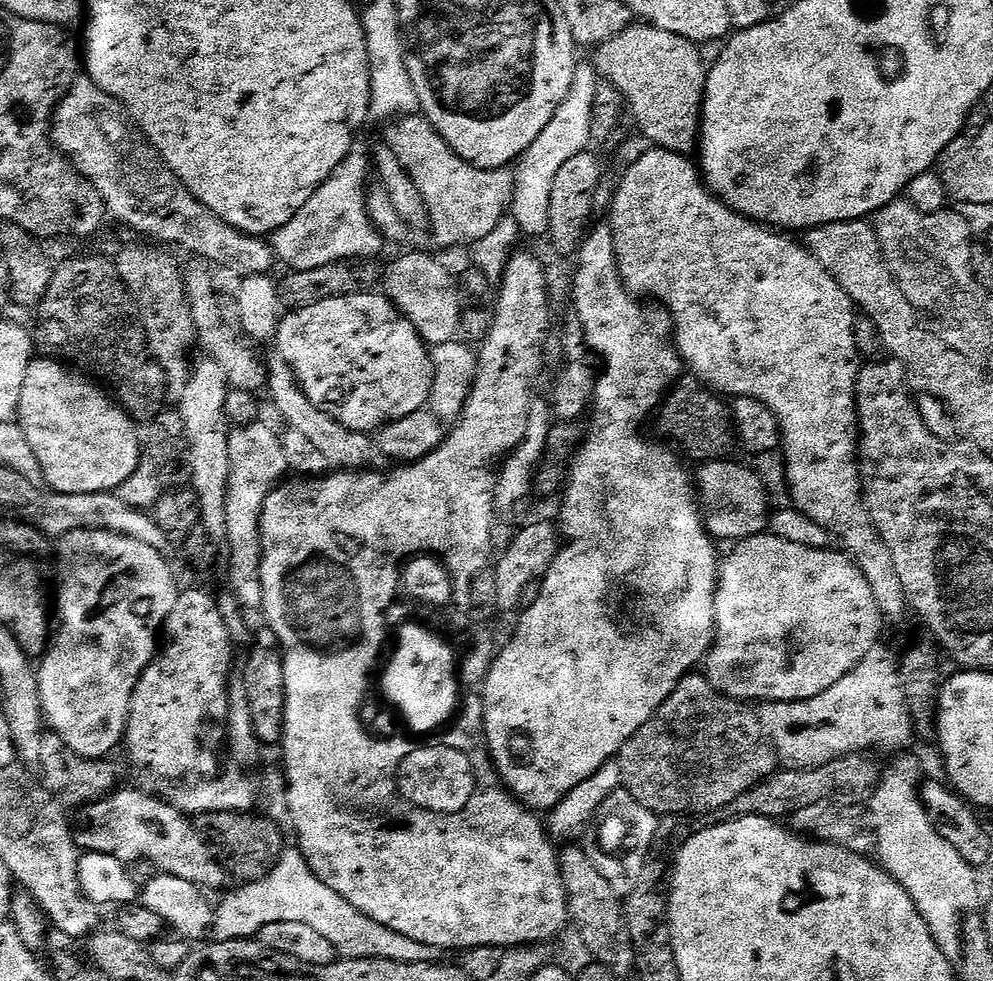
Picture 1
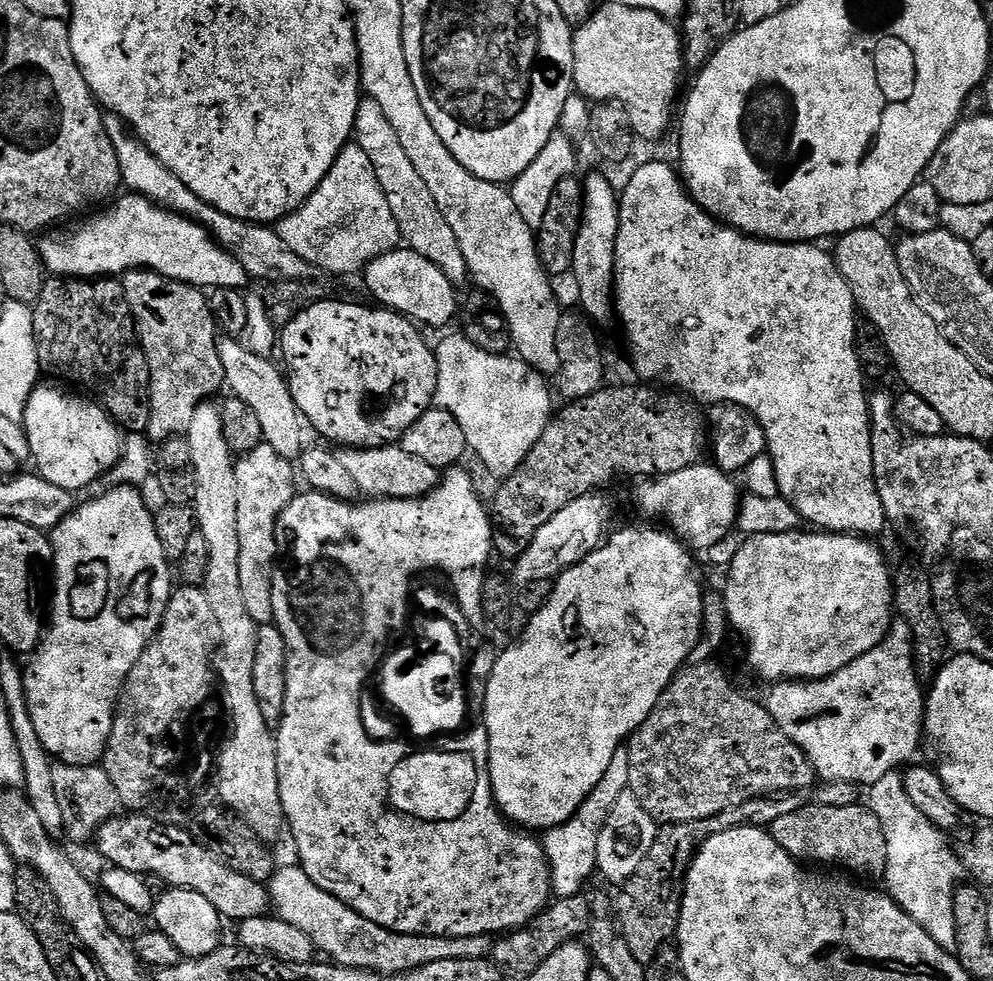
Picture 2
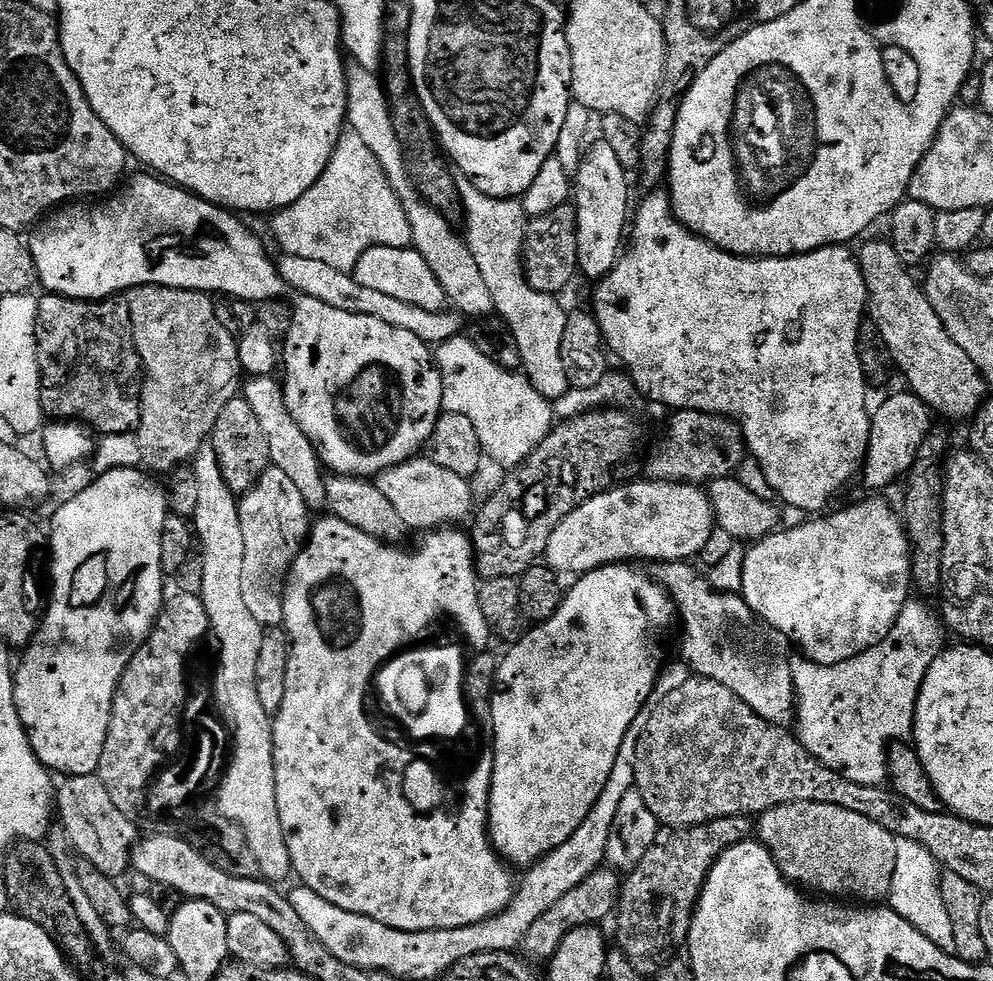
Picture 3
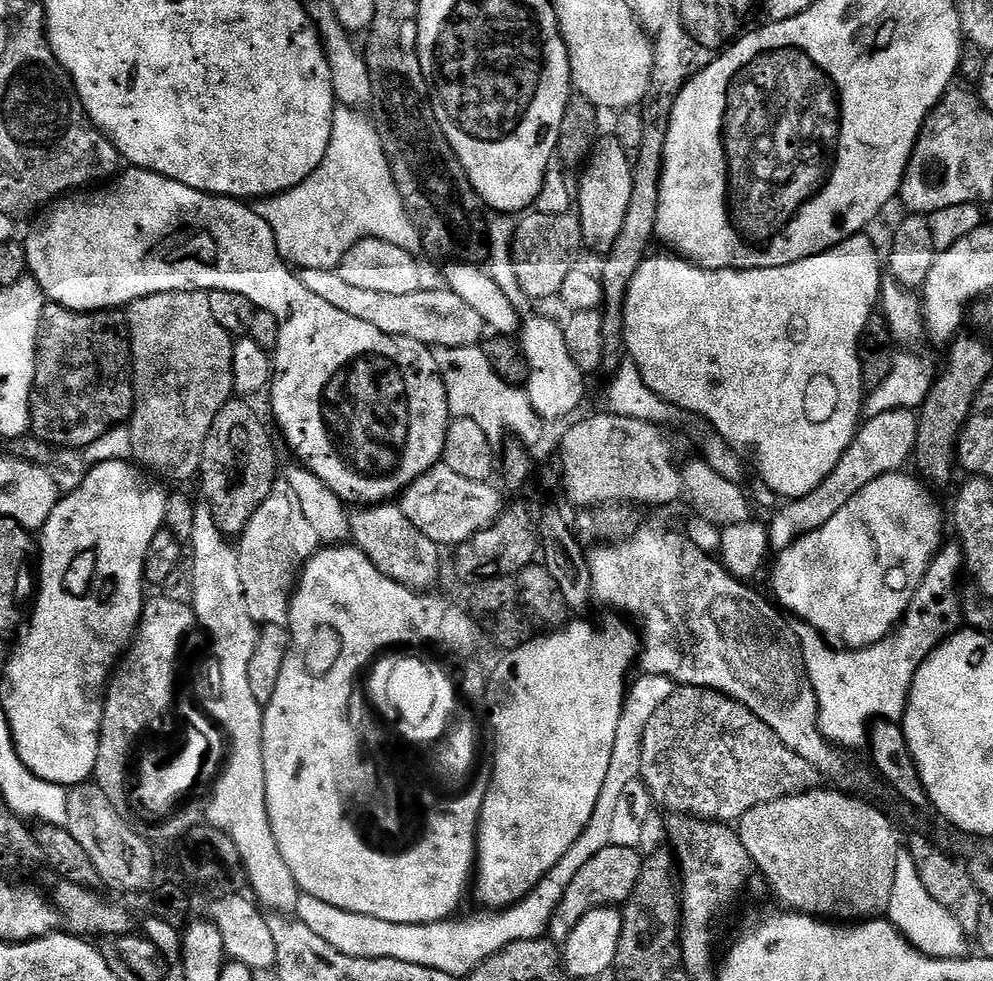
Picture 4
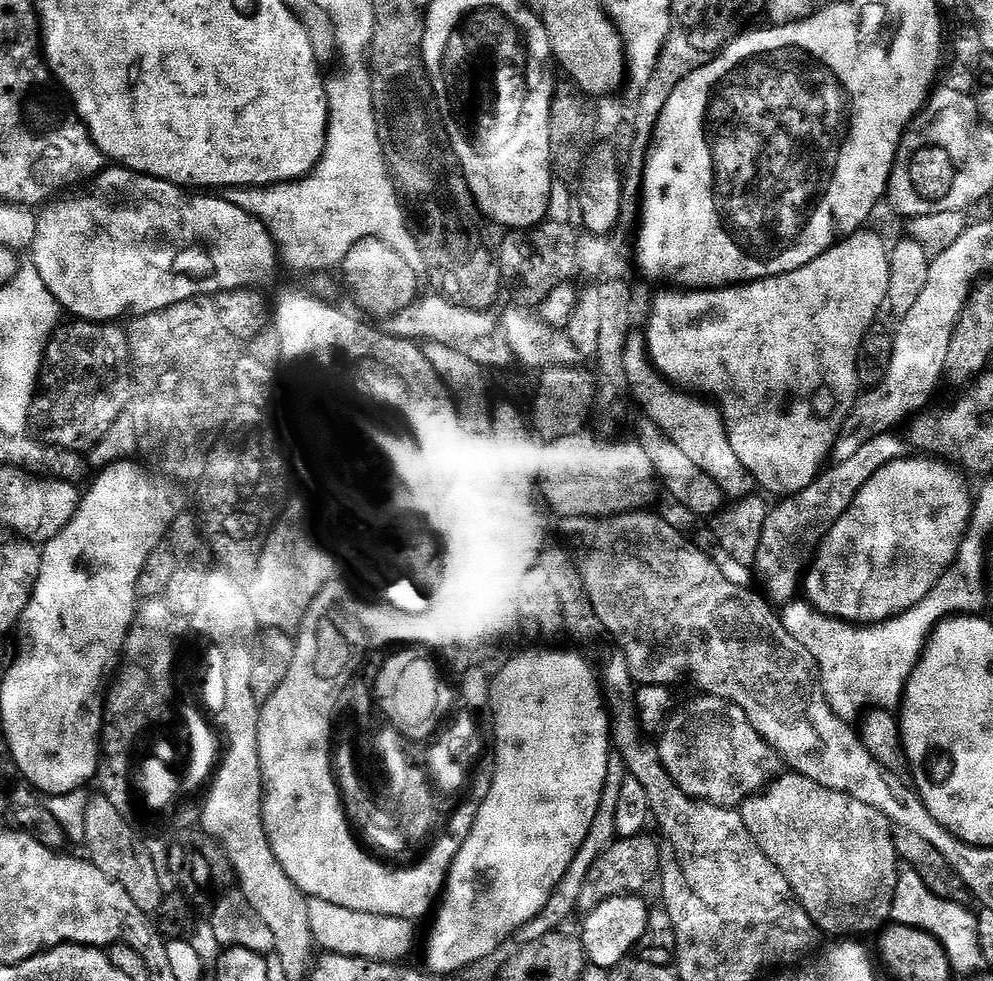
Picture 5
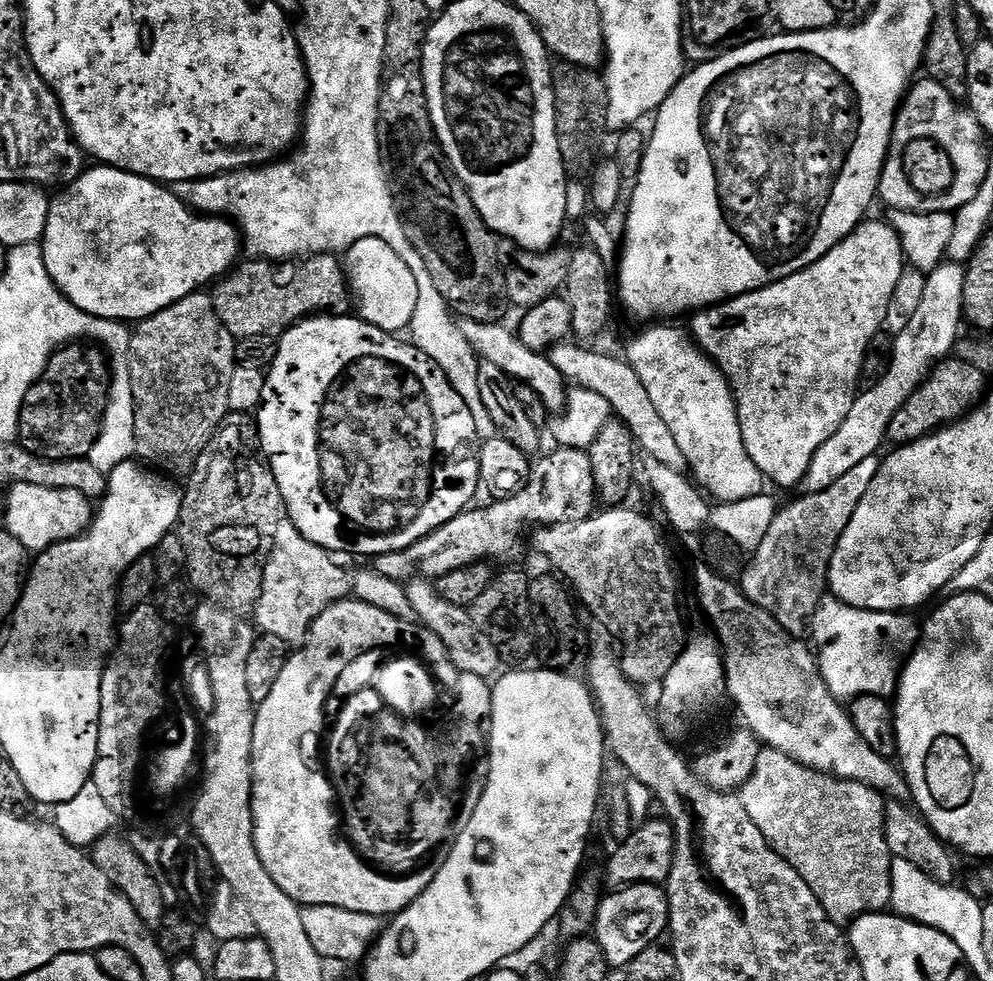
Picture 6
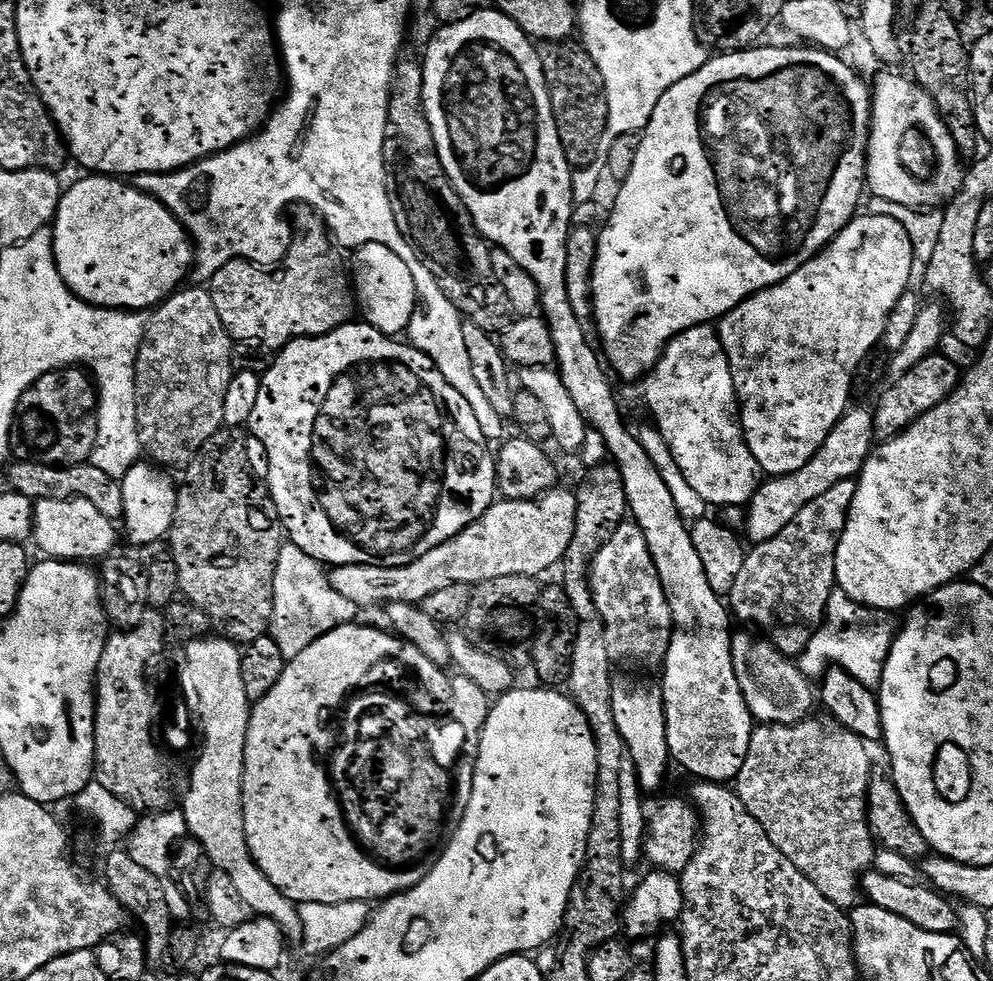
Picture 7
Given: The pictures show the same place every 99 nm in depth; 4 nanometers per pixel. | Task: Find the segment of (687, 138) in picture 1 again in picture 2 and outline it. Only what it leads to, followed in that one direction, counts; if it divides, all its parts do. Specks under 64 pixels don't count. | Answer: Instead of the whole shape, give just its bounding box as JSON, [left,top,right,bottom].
[572,2,686,141]

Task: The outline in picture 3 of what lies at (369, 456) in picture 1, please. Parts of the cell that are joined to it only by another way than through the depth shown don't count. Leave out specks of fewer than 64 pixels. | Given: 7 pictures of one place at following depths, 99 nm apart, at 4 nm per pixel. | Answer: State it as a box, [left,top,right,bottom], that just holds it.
[376,456,474,532]

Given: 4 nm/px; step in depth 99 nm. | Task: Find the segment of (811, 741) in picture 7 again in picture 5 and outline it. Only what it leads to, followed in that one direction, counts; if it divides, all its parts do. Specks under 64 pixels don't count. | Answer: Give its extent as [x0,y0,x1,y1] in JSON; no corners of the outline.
[738,770,902,938]

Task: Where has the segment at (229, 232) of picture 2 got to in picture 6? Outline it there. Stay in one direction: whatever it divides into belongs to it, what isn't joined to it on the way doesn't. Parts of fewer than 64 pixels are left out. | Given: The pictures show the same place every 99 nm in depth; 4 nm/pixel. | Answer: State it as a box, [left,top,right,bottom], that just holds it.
[460,320,569,413]

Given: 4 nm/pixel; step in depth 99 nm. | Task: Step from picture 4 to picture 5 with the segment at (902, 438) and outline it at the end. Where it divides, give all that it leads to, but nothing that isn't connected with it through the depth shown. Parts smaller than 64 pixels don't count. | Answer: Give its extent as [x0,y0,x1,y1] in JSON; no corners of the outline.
[754,432,905,606]

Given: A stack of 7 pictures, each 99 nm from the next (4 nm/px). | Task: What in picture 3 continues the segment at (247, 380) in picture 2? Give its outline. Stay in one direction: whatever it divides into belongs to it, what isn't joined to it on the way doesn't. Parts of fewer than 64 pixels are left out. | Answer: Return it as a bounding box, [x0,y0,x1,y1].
[242,376,327,509]

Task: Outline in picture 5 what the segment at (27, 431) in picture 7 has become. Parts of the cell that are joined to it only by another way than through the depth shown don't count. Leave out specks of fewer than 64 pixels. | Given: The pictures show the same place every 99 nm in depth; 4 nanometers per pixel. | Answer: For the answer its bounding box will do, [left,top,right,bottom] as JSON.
[28,319,134,453]

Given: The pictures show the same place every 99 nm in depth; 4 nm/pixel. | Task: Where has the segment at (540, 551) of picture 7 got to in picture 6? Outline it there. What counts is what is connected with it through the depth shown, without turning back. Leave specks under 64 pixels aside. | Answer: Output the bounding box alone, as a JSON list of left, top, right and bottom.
[374,447,598,582]

